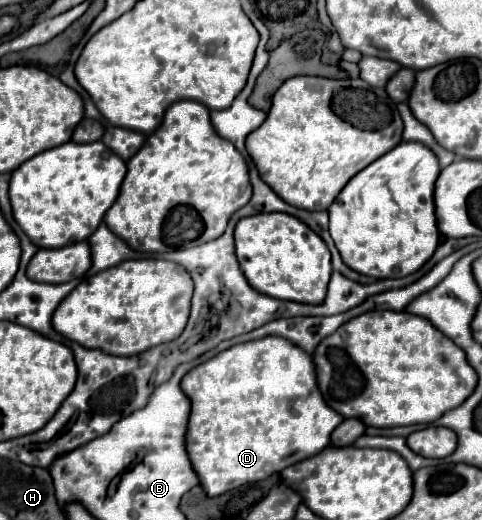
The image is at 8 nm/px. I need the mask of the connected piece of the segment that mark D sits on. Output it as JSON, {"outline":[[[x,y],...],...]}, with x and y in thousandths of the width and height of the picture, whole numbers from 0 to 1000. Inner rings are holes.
{"outline":[[[583,646],[500,658],[454,677],[438,692],[405,704],[376,731],[376,746],[400,773],[388,823],[388,869],[417,935],[438,958],[504,931],[550,923],[604,892],[662,873],[662,865],[687,854],[687,831],[712,812],[712,800],[678,781],[658,742],[645,681]]]}

